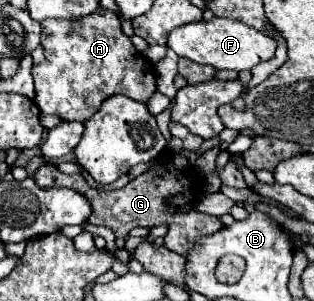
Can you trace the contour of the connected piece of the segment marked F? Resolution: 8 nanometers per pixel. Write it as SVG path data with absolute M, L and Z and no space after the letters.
M215 17L211 21L187 23L183 27L177 27L169 33L167 45L179 57L187 57L193 63L211 65L215 69L235 69L235 71L247 71L247 69L253 69L257 63L269 61L277 49L275 39L263 35L261 31L257 31L241 21L223 19L223 17Z

